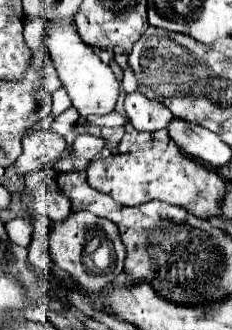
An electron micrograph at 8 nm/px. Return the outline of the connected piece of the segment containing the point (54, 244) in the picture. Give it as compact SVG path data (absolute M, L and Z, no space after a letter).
M72 211L62 223L52 223L52 229L50 229L50 235L48 235L50 255L52 255L52 261L54 261L56 269L68 273L72 279L78 279L78 283L82 283L82 285L84 285L86 289L90 289L90 291L98 291L98 289L106 287L108 283L112 283L112 281L116 279L116 275L120 273L122 259L124 259L124 255L126 255L126 249L124 249L124 245L120 243L120 253L112 253L112 255L114 255L112 263L116 263L116 265L112 265L112 271L102 273L102 275L94 275L94 273L88 273L88 271L84 269L82 251L84 251L84 245L92 239L98 223L100 223L100 219L89 211Z

